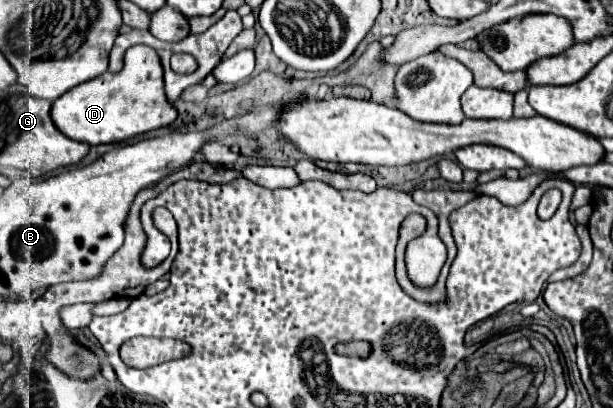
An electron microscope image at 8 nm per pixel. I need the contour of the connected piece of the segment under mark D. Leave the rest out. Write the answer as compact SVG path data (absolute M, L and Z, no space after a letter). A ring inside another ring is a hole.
M131 46L125 52L125 66L121 72L105 72L103 76L65 92L65 96L59 96L57 102L53 102L51 116L53 122L57 118L57 128L65 136L87 142L89 146L99 146L123 142L173 124L177 110L173 110L173 104L165 96L163 68L157 52L149 46Z

